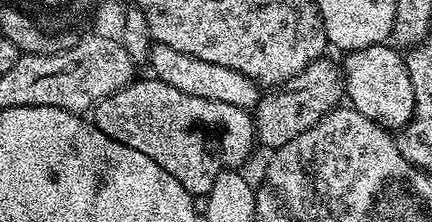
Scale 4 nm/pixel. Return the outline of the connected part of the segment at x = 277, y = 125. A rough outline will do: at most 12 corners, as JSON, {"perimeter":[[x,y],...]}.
{"perimeter":[[328,57],[292,89],[261,94],[256,139],[286,145],[341,106],[344,76]]}

